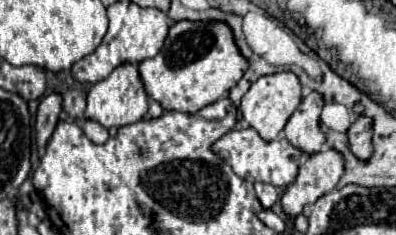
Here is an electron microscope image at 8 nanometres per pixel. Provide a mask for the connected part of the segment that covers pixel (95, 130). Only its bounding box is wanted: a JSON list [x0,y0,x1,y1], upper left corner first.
[81,122,109,144]

